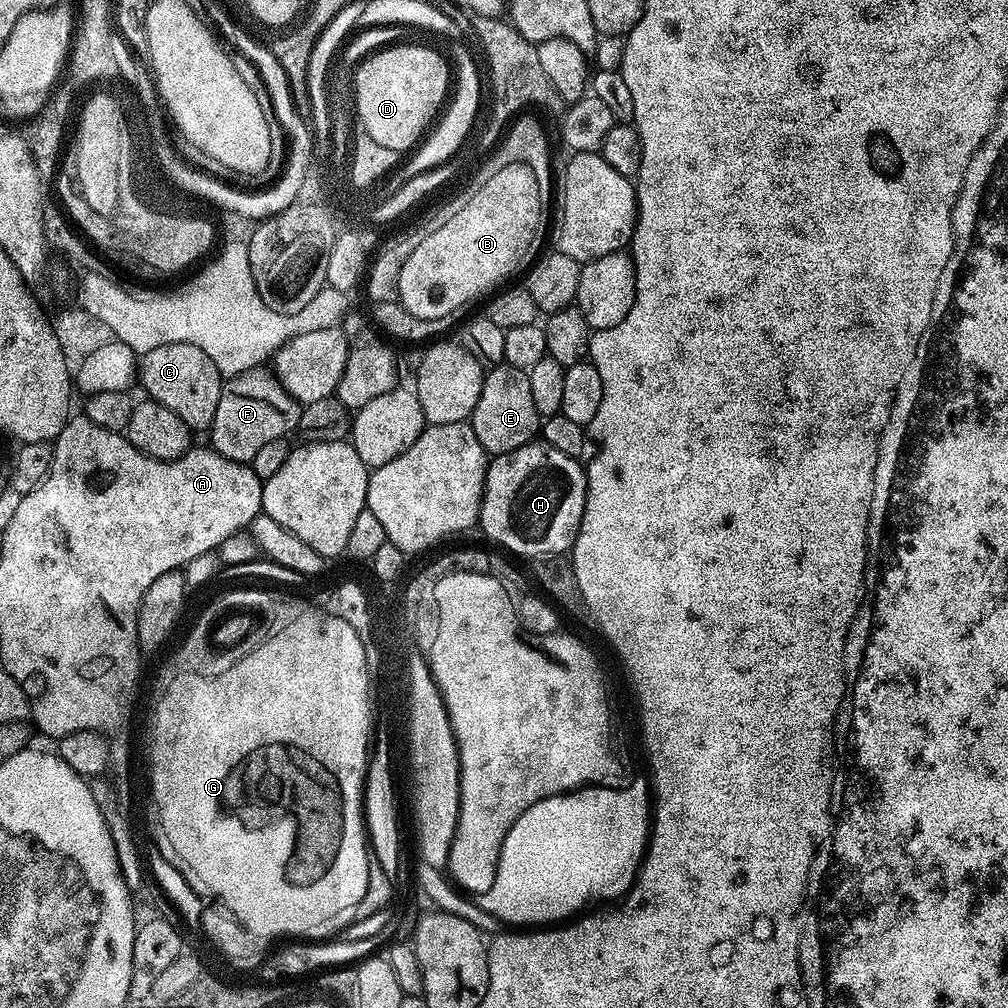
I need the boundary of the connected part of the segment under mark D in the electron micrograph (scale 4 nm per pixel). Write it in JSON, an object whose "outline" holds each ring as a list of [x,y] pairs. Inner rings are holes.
{"outline":[[[388,46],[369,55],[355,70],[355,115],[360,124],[364,123],[363,131],[382,146],[388,147],[393,154],[406,151],[420,135],[425,135],[424,127],[429,123],[428,128],[437,115],[434,103],[440,100],[442,71],[440,60],[432,54],[432,47],[429,52],[416,52],[412,48],[409,52],[400,52],[395,46]]]}

